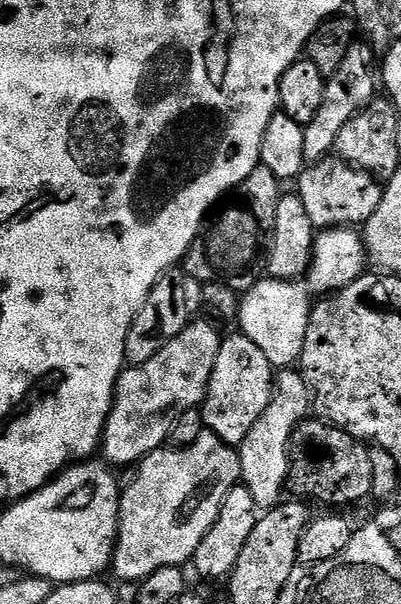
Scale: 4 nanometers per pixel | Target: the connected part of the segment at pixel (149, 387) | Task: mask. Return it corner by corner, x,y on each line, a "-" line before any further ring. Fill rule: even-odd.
200,321
189,322
187,327
178,333
150,361
146,361
137,367
128,365
121,371
116,382
116,394
112,401
112,411
108,415
108,420
104,426
104,437
102,440
102,455
112,463
124,467
127,463
132,465
139,464
141,459
145,459
152,451
161,450
165,446
170,425
182,413
197,410
204,402
204,395
208,392
208,382
214,361
218,357
220,348
221,332
211,322
196,323

